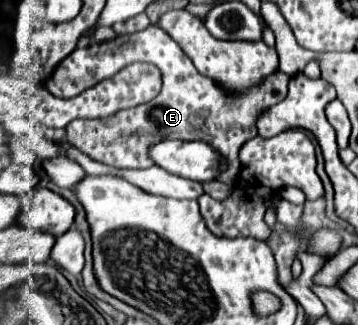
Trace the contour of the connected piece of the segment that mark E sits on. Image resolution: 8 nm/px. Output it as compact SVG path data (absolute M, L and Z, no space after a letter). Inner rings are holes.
M149 25L147 29L131 35L119 35L105 43L93 43L89 47L75 49L57 65L57 69L53 69L45 87L56 97L71 98L98 82L111 78L121 71L121 67L131 65L133 61L147 61L159 67L163 75L161 93L155 99L151 99L149 105L137 105L135 109L117 111L115 115L109 115L105 119L71 121L71 125L65 129L69 131L69 143L85 155L89 155L91 159L101 161L105 165L119 169L143 169L153 165L149 149L163 139L207 141L209 145L215 145L219 153L227 153L227 157L231 157L231 169L227 169L227 173L223 173L219 181L235 185L241 169L237 153L243 141L257 135L255 121L259 117L259 111L283 101L283 97L287 95L289 77L281 71L275 71L255 89L231 95L223 87L219 87L211 77L201 75L195 69L193 61L183 53L183 49L179 49L179 45L159 25ZM83 129L85 133L91 133L93 139L83 139ZM123 135L127 135L127 139L121 139Z

